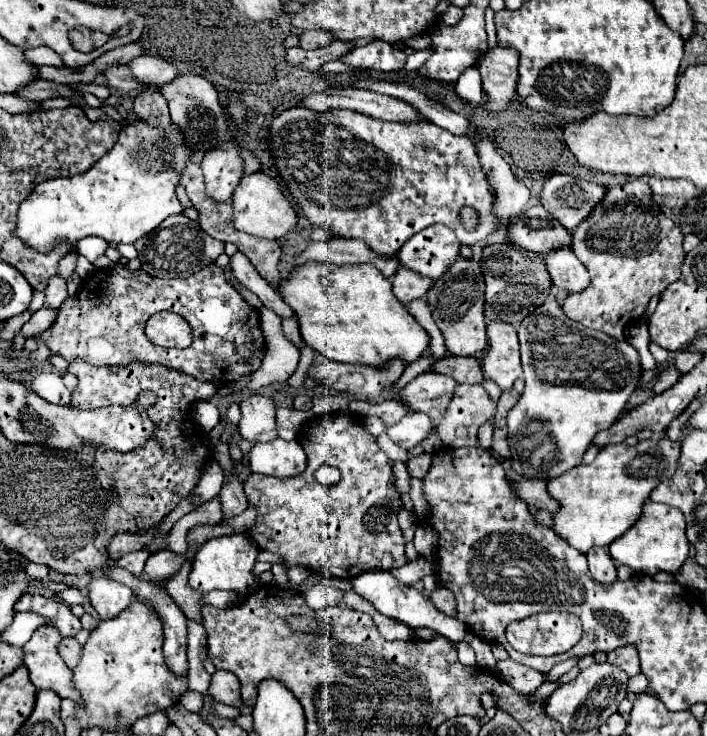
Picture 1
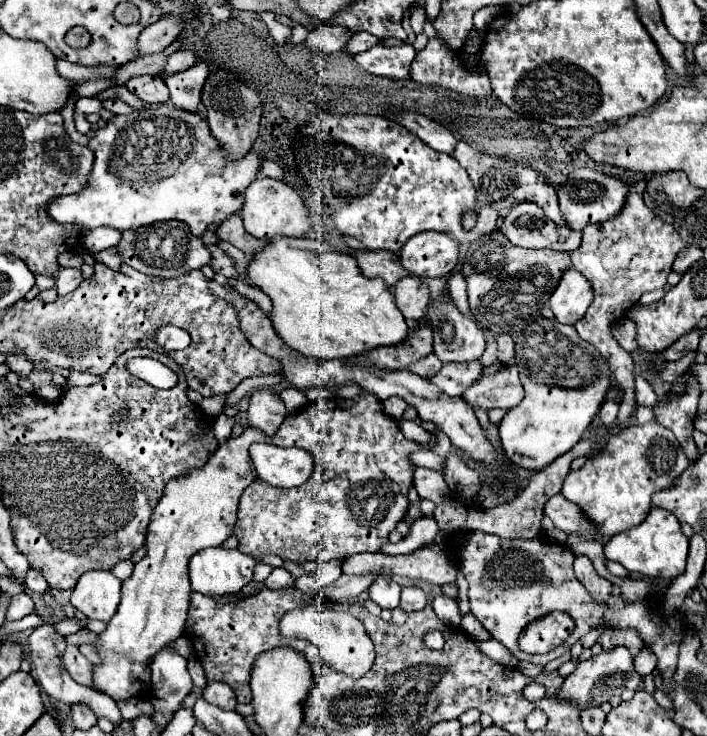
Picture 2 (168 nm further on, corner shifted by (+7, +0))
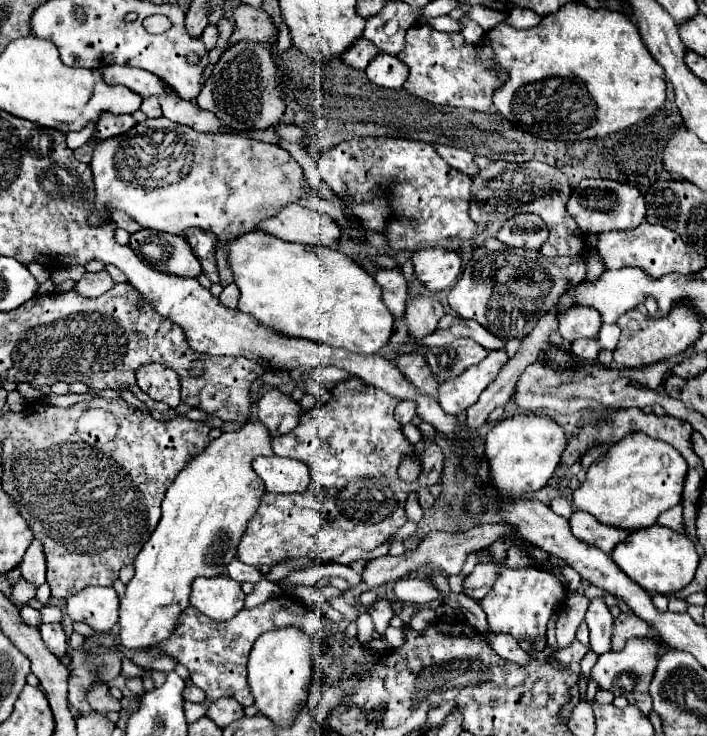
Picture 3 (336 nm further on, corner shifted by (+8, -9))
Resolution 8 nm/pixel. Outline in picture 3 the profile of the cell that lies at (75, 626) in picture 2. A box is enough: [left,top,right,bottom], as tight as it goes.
[120,653,145,679]

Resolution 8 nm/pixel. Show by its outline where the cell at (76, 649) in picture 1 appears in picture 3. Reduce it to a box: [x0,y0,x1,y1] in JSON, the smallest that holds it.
[88,684,122,712]

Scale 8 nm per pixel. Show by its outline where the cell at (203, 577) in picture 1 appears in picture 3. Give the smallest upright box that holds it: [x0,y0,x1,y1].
[190,576,244,620]

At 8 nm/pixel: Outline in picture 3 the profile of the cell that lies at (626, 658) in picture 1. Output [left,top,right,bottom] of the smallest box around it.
[612,612,648,650]

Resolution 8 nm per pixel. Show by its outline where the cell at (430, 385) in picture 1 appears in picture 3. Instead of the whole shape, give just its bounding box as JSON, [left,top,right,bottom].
[438,350,508,414]

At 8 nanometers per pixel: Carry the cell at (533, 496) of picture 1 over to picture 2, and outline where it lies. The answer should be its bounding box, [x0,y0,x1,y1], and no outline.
[543,493,597,539]

